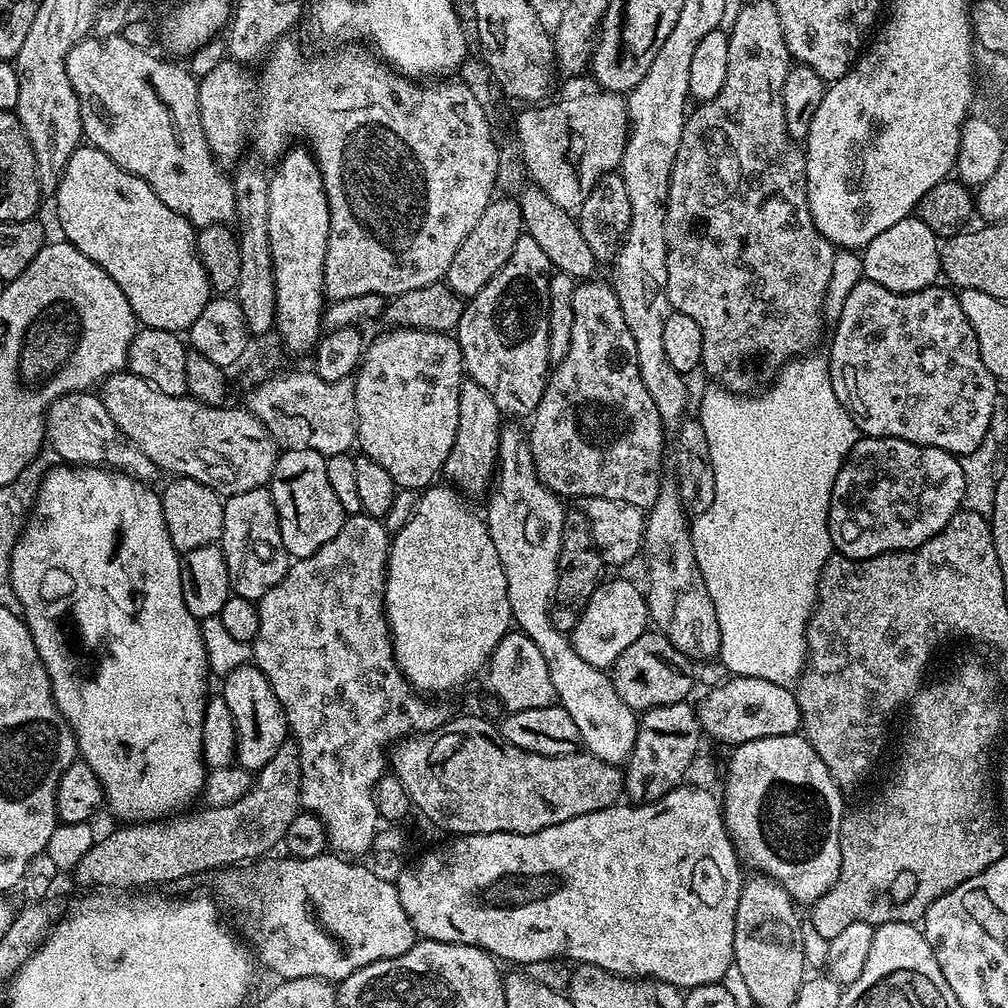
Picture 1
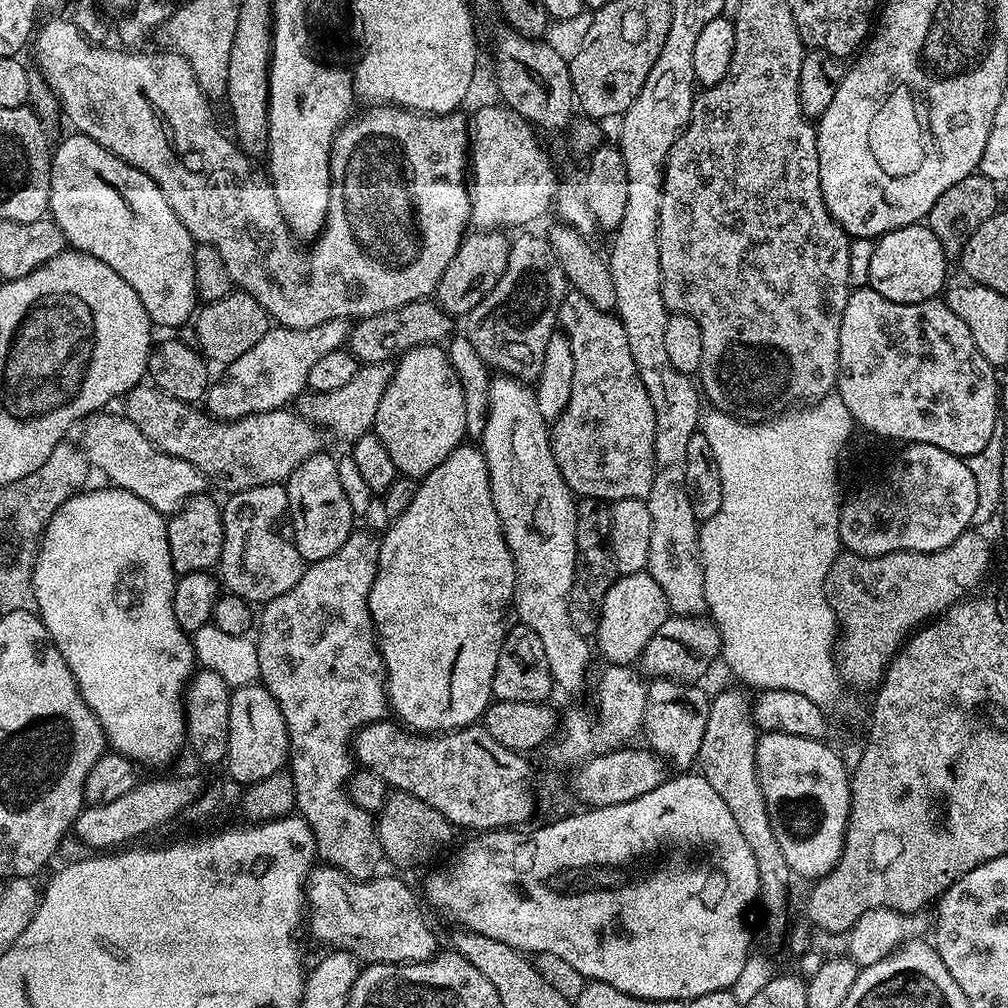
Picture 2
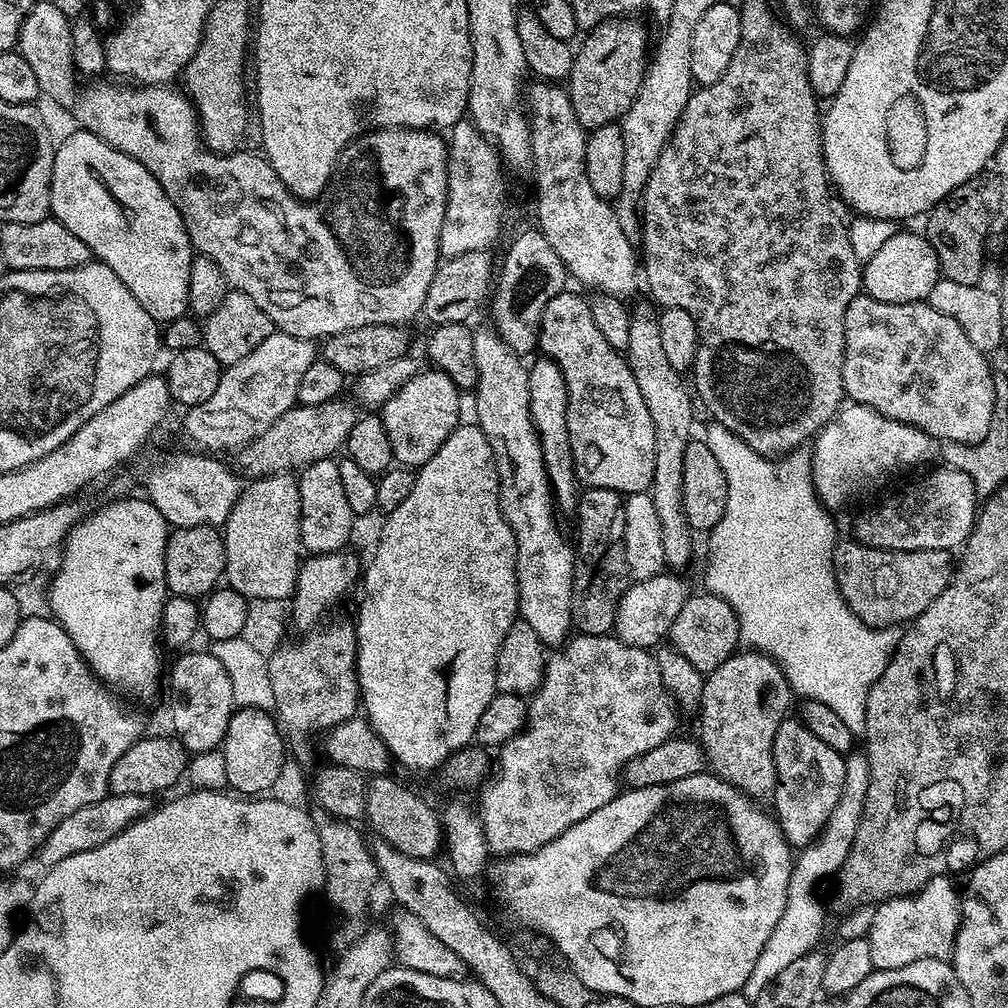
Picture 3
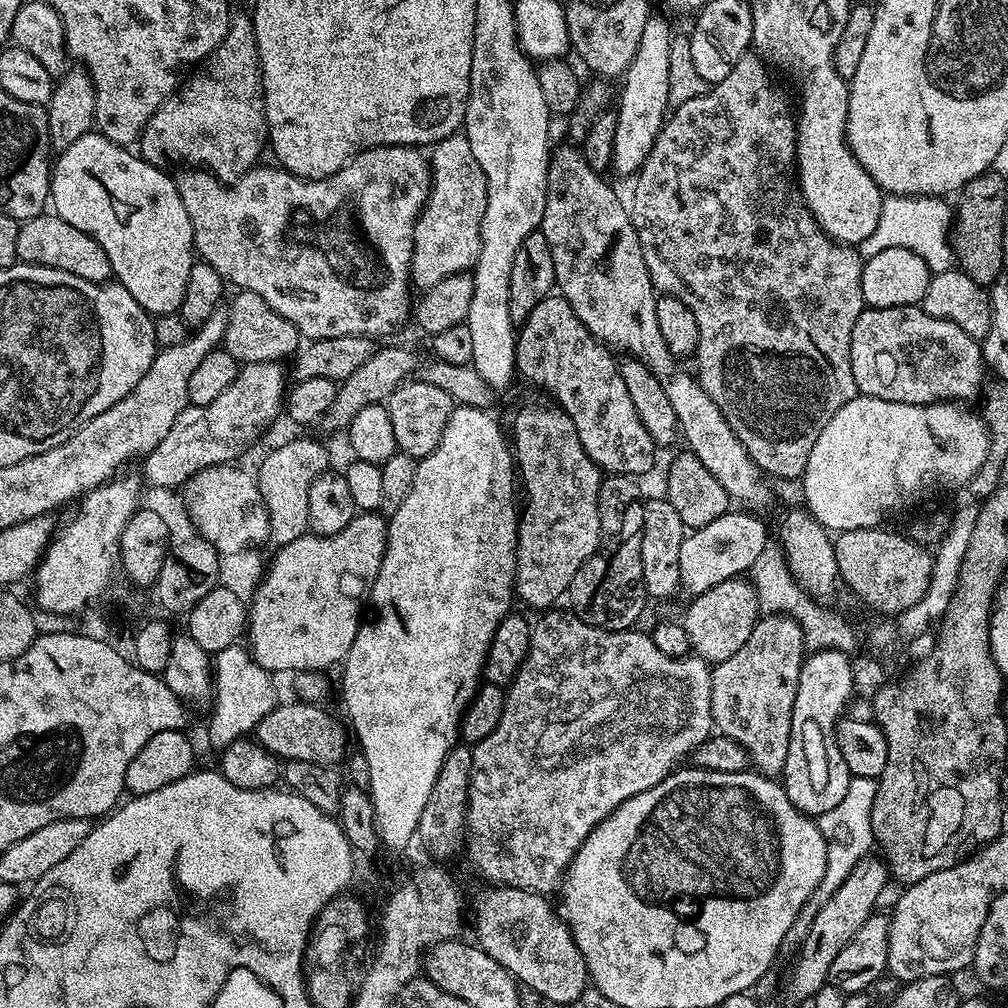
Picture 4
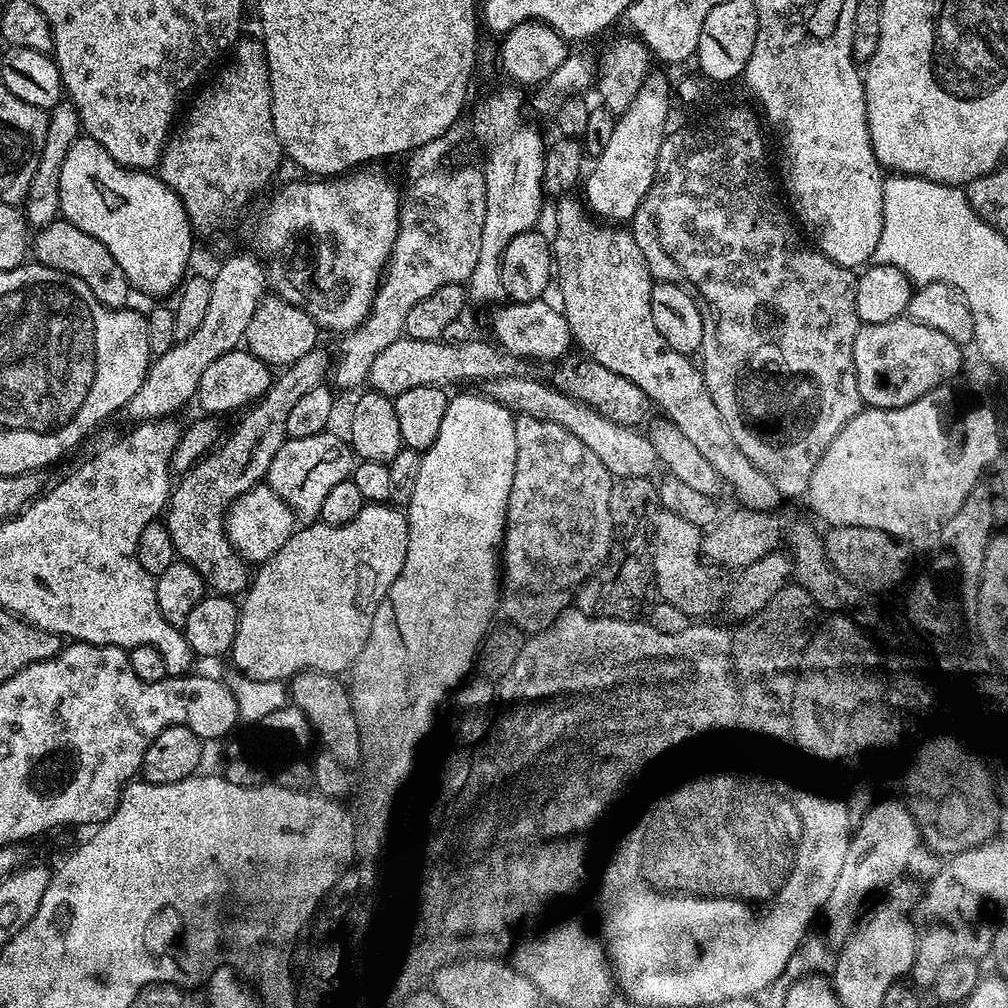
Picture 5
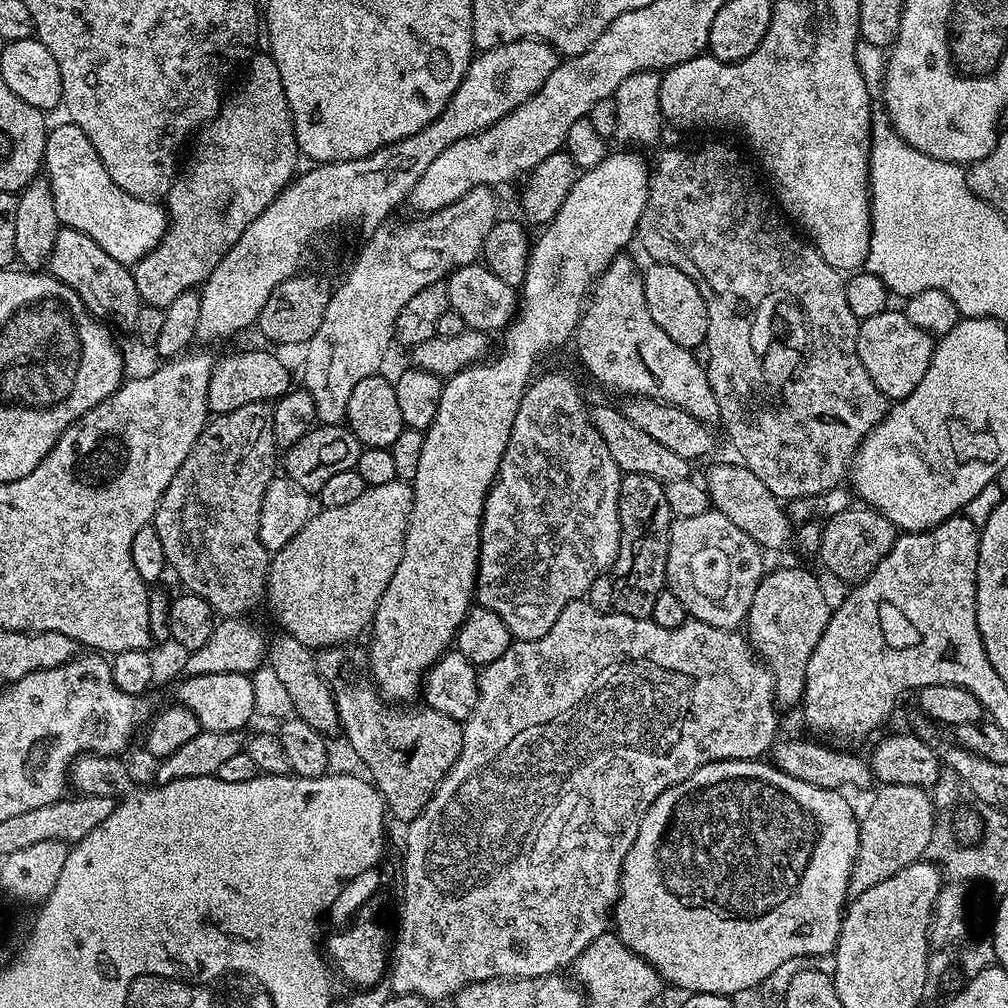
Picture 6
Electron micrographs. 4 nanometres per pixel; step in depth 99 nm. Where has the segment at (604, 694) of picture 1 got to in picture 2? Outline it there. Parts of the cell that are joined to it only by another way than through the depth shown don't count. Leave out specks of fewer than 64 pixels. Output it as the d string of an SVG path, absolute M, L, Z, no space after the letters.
M503 374L493 375L492 385L488 389L490 390L488 417L484 433L478 438L478 444L486 458L494 510L498 510L504 537L514 558L516 571L514 612L519 623L525 624L527 628L534 630L534 634L538 634L538 638L542 638L542 651L546 653L546 663L550 666L555 687L576 692L584 684L584 671L588 668L588 659L594 656L589 637L578 634L578 630L574 630L574 622L570 618L568 609L568 595L572 583L576 580L578 567L577 497L566 486L554 462L550 424L538 411L535 391L525 381Z

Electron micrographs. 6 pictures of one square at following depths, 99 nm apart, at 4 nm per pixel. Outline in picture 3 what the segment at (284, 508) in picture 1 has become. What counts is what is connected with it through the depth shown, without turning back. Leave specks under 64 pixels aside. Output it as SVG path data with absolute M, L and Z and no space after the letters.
M335 459L319 460L307 465L299 473L298 494L300 495L300 543L305 553L321 556L331 552L343 552L349 547L354 517L346 503L342 477L338 474Z

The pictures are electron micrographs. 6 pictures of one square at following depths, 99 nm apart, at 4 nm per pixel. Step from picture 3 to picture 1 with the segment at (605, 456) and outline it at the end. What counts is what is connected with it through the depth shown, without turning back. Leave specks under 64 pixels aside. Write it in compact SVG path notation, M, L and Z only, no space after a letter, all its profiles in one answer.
M585 279L577 283L574 290L574 330L570 330L570 350L566 358L555 365L544 385L544 397L531 421L532 432L530 428L527 433L528 445L538 478L557 496L610 498L647 510L658 498L665 475L666 425L640 377L634 334L630 334L630 326L626 326L626 318L622 318L622 306L618 306L612 285L596 279Z

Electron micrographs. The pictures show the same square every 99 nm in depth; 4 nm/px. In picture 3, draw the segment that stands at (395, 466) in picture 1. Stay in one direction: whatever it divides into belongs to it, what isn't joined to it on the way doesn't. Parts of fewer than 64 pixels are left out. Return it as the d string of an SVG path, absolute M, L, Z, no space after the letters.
M421 370L417 376L410 378L398 394L391 396L382 409L386 434L390 438L390 446L395 463L400 466L407 466L418 470L450 438L454 429L459 428L462 423L460 417L460 396L461 389L456 383L439 370Z

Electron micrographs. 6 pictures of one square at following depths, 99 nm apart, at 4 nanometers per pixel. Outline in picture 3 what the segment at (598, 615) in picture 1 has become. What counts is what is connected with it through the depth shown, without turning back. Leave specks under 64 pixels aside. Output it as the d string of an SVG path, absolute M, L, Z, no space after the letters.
M663 572L654 578L635 581L625 587L616 611L614 635L624 644L635 648L657 647L670 633L673 622L690 595L687 584L672 572Z

